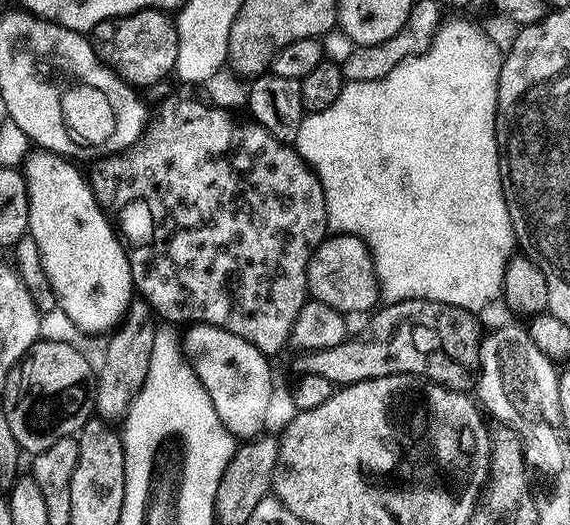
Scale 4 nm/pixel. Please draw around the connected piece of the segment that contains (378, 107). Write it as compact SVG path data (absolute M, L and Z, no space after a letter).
M446 18L423 54L407 57L407 61L395 65L387 77L379 77L379 81L346 82L333 104L327 105L327 109L322 111L308 112L299 125L295 146L319 177L327 205L329 231L338 235L354 235L365 242L365 247L373 258L379 295L385 303L430 299L477 313L480 312L480 307L487 306L492 299L497 301L502 298L504 273L509 260L515 255L513 226L501 188L497 152L497 90L502 58L502 48L497 48L496 41L487 32L480 31L475 24L468 23L465 19Z

